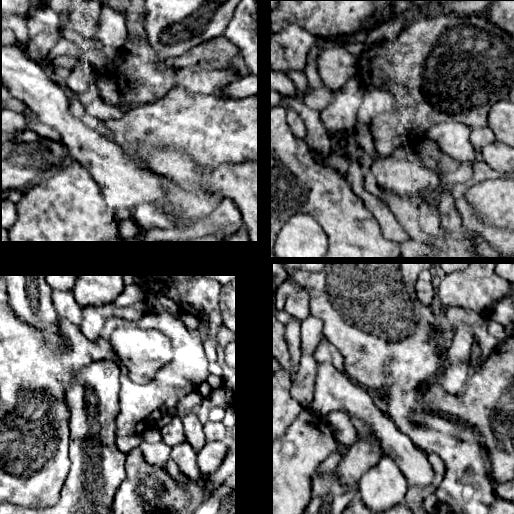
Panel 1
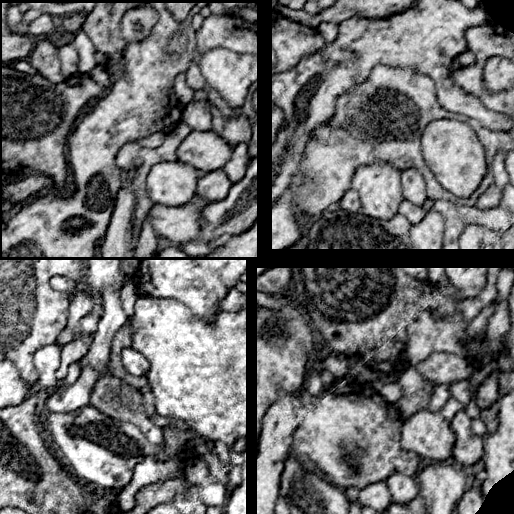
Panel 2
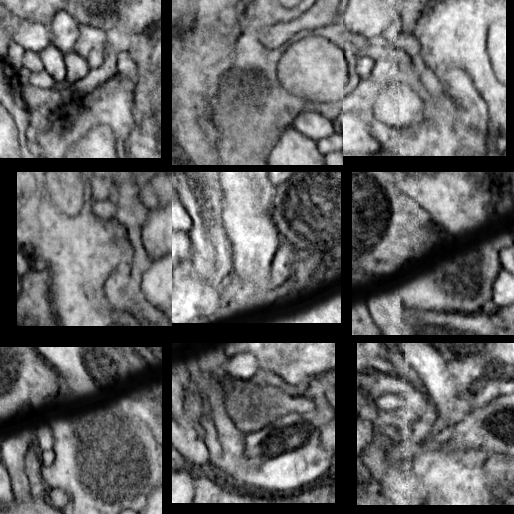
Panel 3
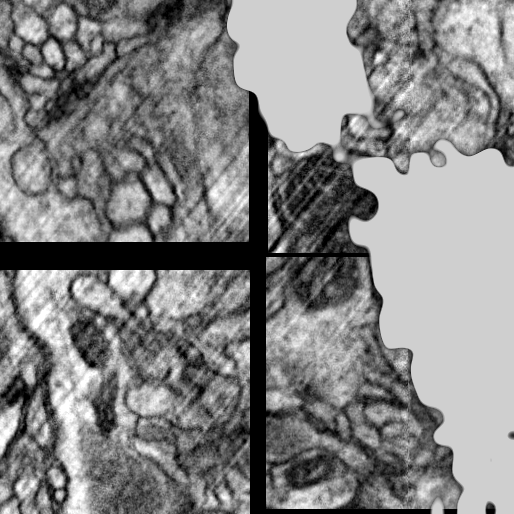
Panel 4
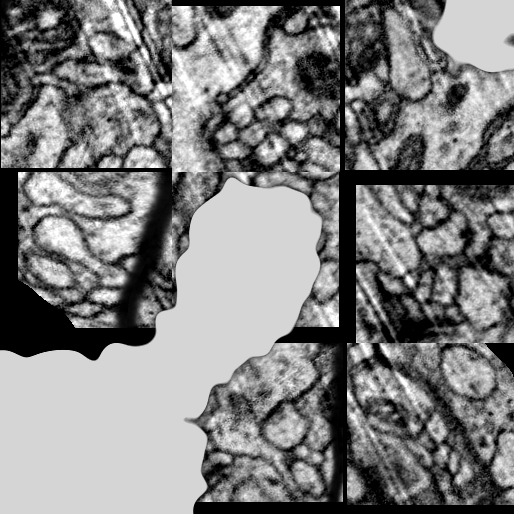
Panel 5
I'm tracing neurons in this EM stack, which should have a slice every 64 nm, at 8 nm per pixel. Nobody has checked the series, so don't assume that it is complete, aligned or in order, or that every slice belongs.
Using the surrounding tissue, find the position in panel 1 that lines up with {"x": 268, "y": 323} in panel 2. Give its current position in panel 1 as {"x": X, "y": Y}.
{"x": 205, "y": 220}

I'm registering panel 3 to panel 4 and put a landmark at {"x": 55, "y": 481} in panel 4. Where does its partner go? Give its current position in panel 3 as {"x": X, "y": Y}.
{"x": 43, "y": 442}

